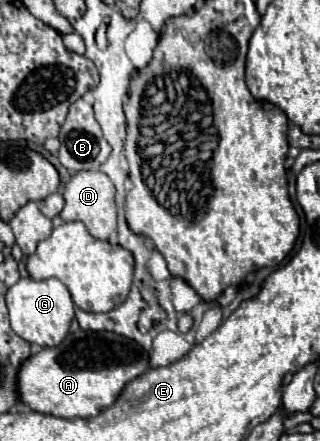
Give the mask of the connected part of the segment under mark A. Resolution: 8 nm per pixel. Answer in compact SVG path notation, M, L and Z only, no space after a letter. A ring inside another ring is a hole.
M84 332L68 334L56 348L44 348L18 372L20 398L36 412L60 418L90 418L104 412L116 402L124 384L138 378L148 370L148 352L132 350L142 348L138 342L112 332ZM122 348L122 350L118 350Z

